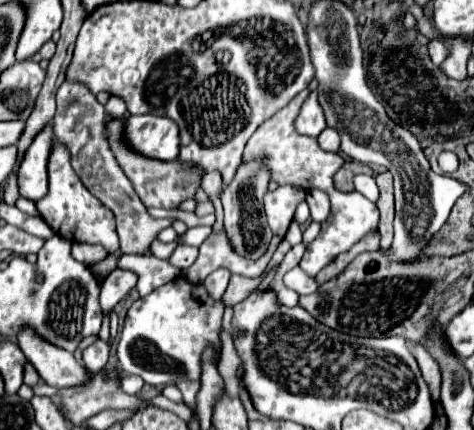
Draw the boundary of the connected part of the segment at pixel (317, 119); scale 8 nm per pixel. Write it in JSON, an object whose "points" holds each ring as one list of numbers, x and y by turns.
{"points":[[312,91,308,95,308,99,302,105,302,111,296,119,296,129,302,135,310,135,310,137,318,137,324,129,326,129,326,119,324,119,324,111,318,103,318,93]]}

